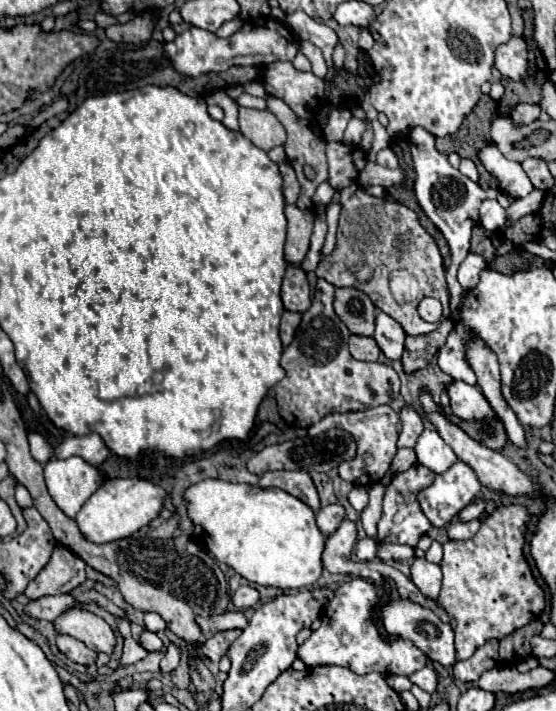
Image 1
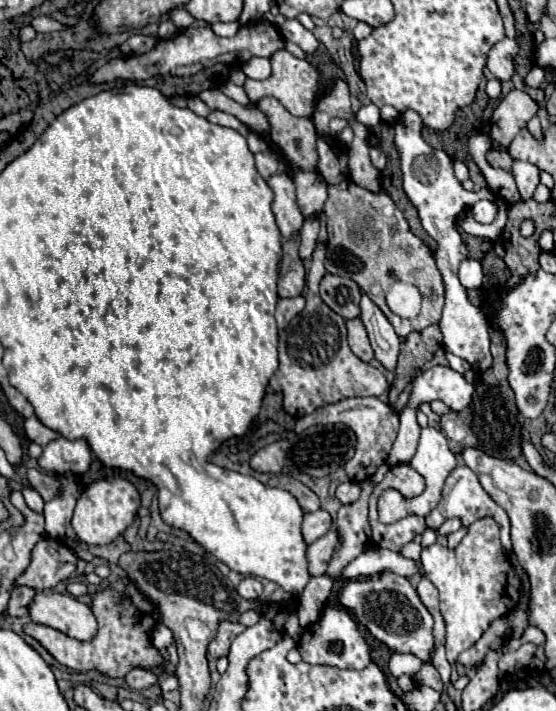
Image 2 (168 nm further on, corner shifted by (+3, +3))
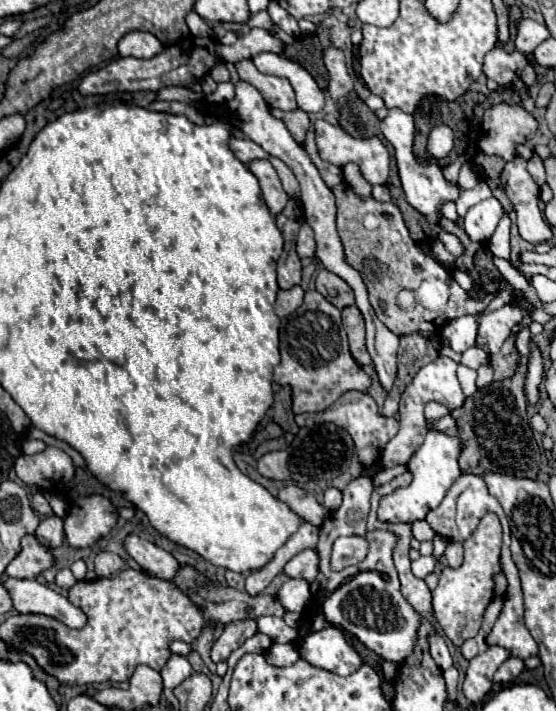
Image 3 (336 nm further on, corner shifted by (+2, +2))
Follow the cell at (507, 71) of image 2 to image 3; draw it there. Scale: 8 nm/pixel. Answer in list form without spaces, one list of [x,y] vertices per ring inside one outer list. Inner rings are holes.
[[[495,46],[483,62],[483,72],[487,78],[495,80],[499,86],[509,86],[519,80],[519,70],[527,64],[525,56],[515,50],[515,52],[505,52],[503,46]]]

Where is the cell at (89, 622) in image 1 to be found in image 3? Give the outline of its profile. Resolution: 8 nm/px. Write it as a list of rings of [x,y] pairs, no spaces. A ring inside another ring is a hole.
[[[7,576],[5,580],[1,580],[1,584],[7,588],[15,610],[21,614],[47,614],[59,618],[71,628],[83,628],[87,622],[87,616],[79,608],[75,608],[65,596],[57,594],[37,580]]]

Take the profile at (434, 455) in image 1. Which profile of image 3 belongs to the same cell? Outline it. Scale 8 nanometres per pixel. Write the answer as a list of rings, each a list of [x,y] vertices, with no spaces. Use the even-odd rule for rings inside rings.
[[[427,432],[425,442],[413,454],[407,466],[409,472],[413,474],[413,482],[407,488],[395,490],[395,494],[389,494],[387,498],[383,498],[377,512],[379,520],[381,522],[413,522],[413,520],[425,518],[429,510],[435,510],[445,498],[451,484],[461,476],[461,470],[457,464],[461,450],[463,450],[461,438],[451,438],[443,432]]]

